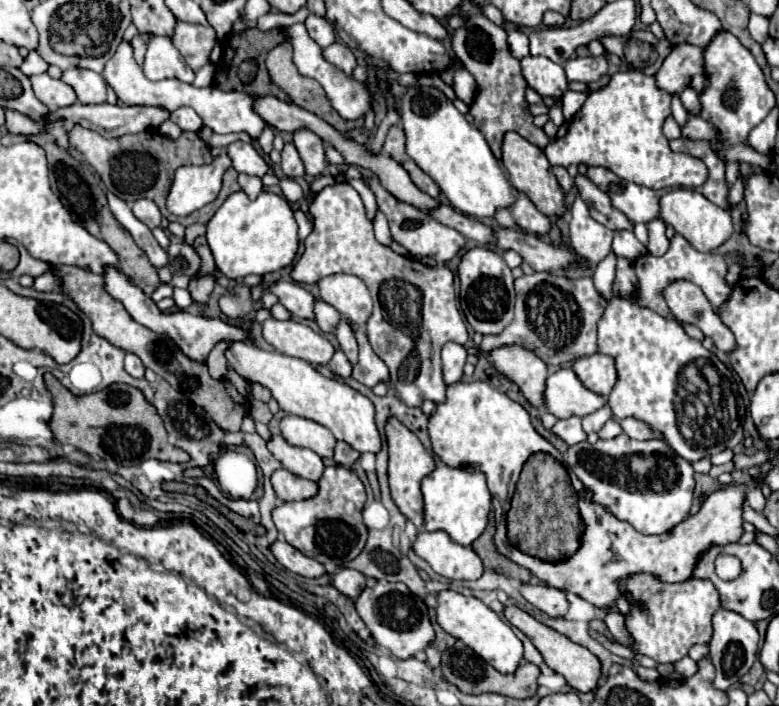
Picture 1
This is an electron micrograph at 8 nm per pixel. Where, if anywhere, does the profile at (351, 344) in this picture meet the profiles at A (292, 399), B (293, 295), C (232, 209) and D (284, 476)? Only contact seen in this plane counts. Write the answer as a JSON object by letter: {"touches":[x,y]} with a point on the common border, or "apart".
{"A":"apart","B":"apart","C":"apart","D":"apart"}

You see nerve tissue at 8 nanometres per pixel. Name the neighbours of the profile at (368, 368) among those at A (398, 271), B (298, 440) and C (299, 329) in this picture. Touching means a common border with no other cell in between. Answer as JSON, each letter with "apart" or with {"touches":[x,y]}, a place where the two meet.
{"A":{"touches":[377,355]},"B":"apart","C":"apart"}

